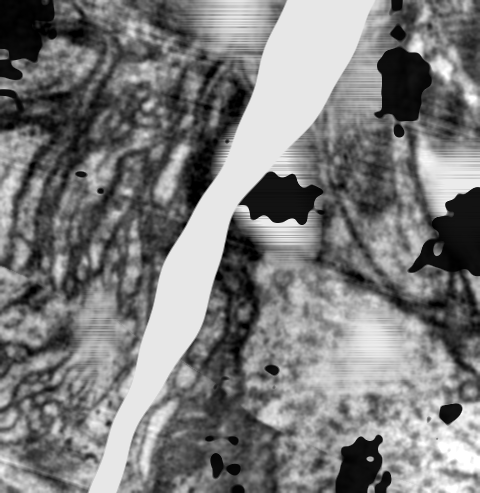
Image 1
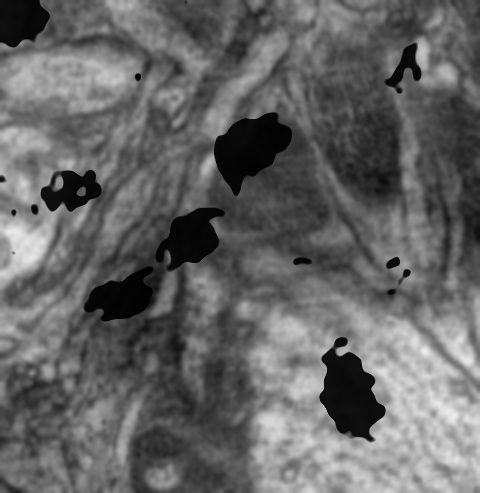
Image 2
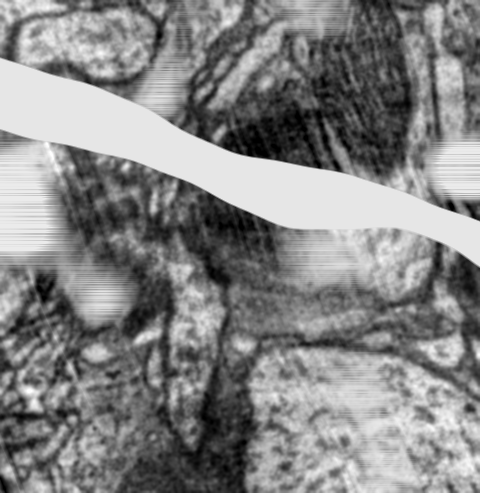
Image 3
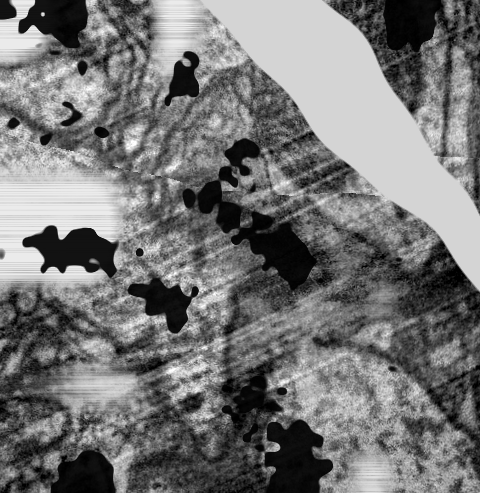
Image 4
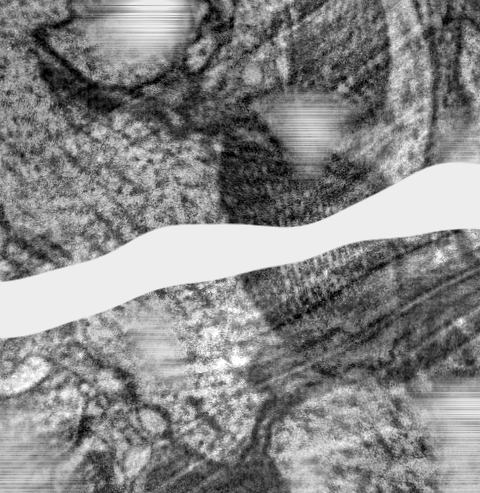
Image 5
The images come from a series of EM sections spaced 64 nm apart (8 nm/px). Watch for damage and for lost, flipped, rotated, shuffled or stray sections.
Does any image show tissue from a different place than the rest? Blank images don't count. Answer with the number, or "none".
none

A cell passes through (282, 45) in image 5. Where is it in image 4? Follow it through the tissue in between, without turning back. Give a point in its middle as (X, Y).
(245, 87)

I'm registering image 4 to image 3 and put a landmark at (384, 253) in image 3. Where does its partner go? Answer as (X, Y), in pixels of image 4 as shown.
(393, 244)

